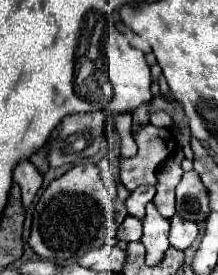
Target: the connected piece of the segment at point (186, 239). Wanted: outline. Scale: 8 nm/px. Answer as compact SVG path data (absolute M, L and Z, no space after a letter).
M175 214L173 218L169 218L171 222L171 230L169 230L169 244L177 250L185 250L193 244L193 240L197 238L199 234L199 228L197 224L181 218L179 214Z

